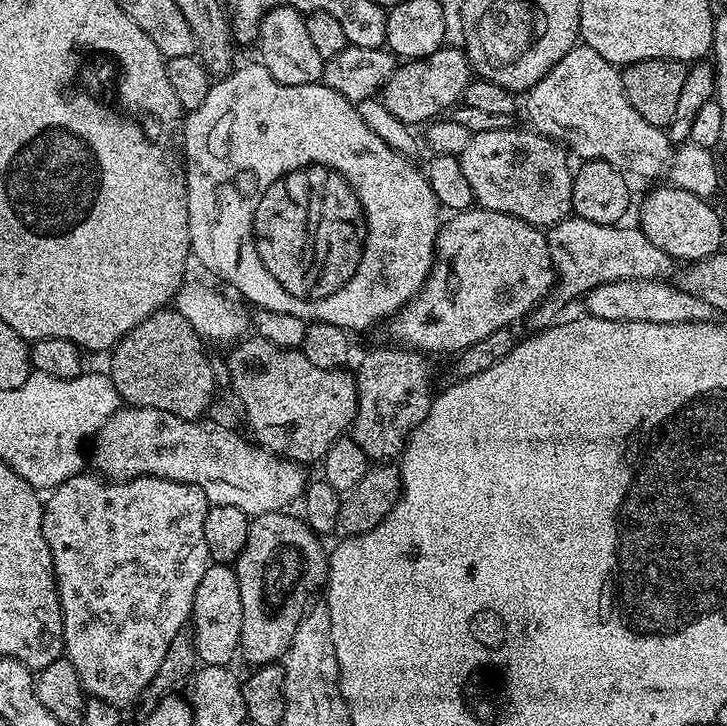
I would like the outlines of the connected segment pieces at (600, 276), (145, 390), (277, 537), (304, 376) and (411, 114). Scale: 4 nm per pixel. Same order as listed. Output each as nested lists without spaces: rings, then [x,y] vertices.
[[[572,214],[568,219],[560,220],[547,229],[548,249],[552,259],[552,269],[556,272],[556,283],[552,285],[552,291],[528,313],[526,324],[532,330],[550,328],[557,323],[560,311],[567,306],[571,300],[579,301],[594,286],[602,286],[606,282],[618,282],[619,280],[664,280],[673,275],[672,267],[674,261],[666,254],[666,250],[658,250],[650,238],[640,231],[639,227],[624,228],[615,224],[599,224],[590,222],[586,218]]]
[[[162,308],[134,326],[111,349],[112,384],[129,407],[163,410],[187,420],[201,419],[209,411],[218,389],[216,368],[204,348],[205,341],[180,312]]]
[[[291,511],[267,512],[251,517],[248,537],[242,554],[234,562],[238,590],[242,594],[242,634],[240,635],[241,657],[249,660],[249,665],[277,663],[290,647],[299,620],[313,599],[315,588],[323,589],[328,578],[328,556],[321,537],[305,524],[299,515],[291,516]]]
[[[253,335],[252,340],[244,338],[231,349],[226,371],[232,376],[232,386],[244,403],[243,419],[248,420],[251,435],[269,453],[285,460],[295,460],[301,466],[308,466],[311,460],[323,461],[326,450],[335,440],[339,440],[351,429],[352,419],[356,416],[356,382],[348,370],[322,370],[314,366],[300,350],[279,348],[274,342]]]
[[[445,46],[421,60],[401,63],[382,90],[382,99],[386,110],[390,110],[394,118],[402,118],[402,122],[409,126],[424,126],[443,117],[447,108],[455,109],[463,101],[464,91],[473,79],[474,73],[468,62],[468,53],[463,47]]]

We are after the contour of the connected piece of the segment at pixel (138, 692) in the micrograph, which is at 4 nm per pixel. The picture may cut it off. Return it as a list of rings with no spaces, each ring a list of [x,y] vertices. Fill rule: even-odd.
[[[81,474],[72,476],[66,482],[51,489],[43,501],[42,534],[46,534],[46,542],[50,546],[50,554],[54,562],[52,573],[56,576],[56,589],[60,595],[62,618],[64,619],[64,651],[66,658],[78,670],[80,686],[89,697],[110,702],[116,708],[127,709],[127,704],[143,697],[152,685],[154,674],[158,674],[158,666],[162,666],[162,658],[166,655],[174,634],[185,631],[194,606],[194,590],[198,590],[198,582],[202,582],[202,574],[206,574],[208,551],[206,550],[206,514],[209,510],[206,494],[198,486],[174,482],[157,476],[136,476],[132,480],[109,480],[99,474]]]

